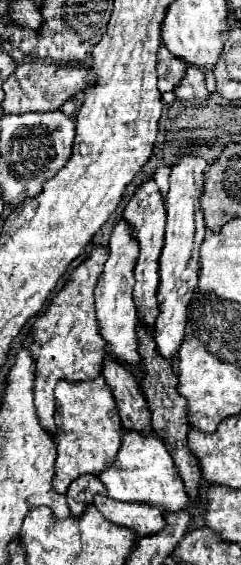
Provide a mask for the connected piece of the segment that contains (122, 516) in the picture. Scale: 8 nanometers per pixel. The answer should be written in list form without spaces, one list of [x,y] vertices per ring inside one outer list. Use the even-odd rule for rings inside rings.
[[[97,494],[93,504],[109,522],[131,528],[139,534],[155,534],[165,526],[161,510],[155,506],[141,506],[141,502],[117,502],[103,494]]]

